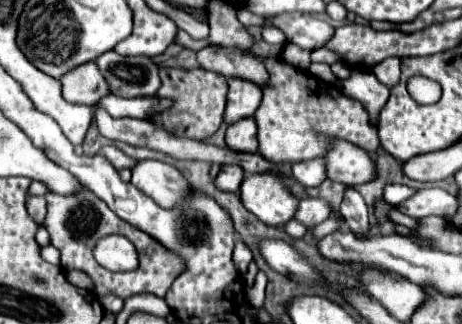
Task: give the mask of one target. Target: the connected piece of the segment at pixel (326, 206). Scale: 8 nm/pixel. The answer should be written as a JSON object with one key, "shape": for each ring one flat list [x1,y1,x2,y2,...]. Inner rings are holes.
{"shape":[[308,197,308,199,300,201,298,211,296,211,296,219,302,221,306,227,312,227,312,225,326,221,330,217,330,213,332,213,332,205,326,199]]}

